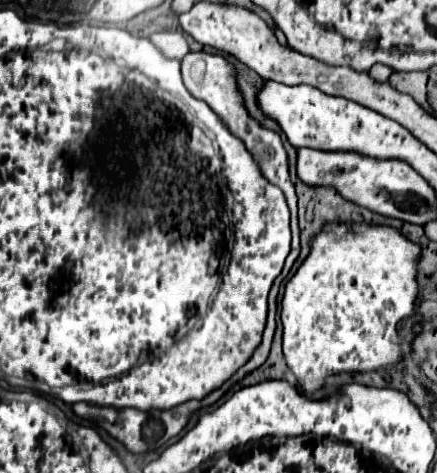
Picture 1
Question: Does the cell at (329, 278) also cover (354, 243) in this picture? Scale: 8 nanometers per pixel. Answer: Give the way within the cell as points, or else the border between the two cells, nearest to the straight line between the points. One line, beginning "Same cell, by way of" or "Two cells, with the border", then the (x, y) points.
Same cell, by way of (340, 257)

